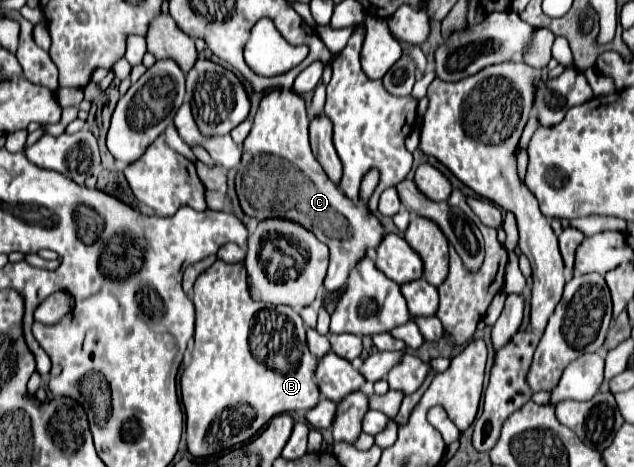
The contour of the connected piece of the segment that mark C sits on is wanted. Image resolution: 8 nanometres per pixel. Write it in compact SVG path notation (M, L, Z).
M275 88L263 96L253 128L243 142L239 170L245 198L243 212L259 222L267 218L285 218L311 230L315 238L329 246L329 270L323 286L329 292L339 292L347 282L347 272L359 262L359 256L383 240L385 228L367 212L365 204L353 204L331 184L331 180L327 180L327 174L311 156L307 128L305 102L293 90Z

